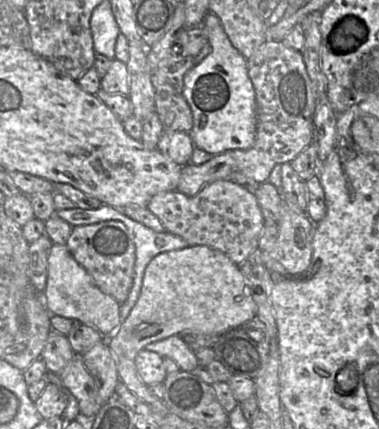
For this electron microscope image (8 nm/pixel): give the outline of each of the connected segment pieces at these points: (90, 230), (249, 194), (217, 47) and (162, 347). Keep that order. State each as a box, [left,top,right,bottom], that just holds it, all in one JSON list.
[[65,220,137,305],[146,180,265,266],[183,14,257,156],[144,336,198,372]]

